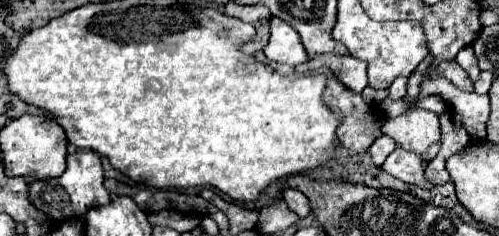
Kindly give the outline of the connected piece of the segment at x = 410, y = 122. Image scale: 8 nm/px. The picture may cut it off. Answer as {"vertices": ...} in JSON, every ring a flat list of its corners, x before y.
{"vertices":[[410,108,396,118,388,118,382,134,394,138,398,146,420,154,424,160,432,160,442,144,438,116,422,108]]}

